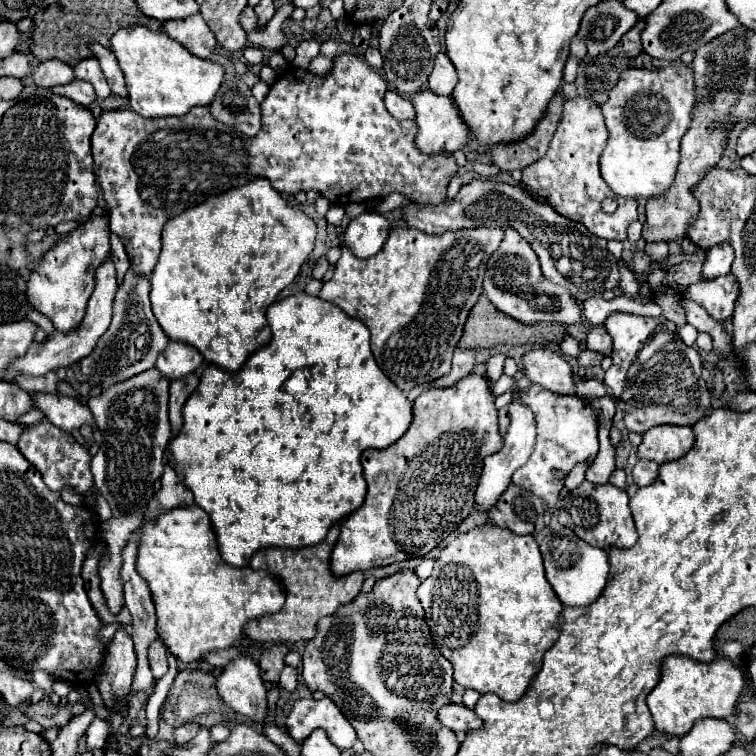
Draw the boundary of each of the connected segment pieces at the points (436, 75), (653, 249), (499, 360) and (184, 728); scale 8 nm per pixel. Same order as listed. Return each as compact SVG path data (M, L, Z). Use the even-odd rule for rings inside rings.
M440 52L434 60L434 70L430 74L430 90L440 96L450 96L456 84L458 84L456 68L448 60L448 56Z
M652 242L652 244L646 244L644 248L648 252L648 256L656 258L656 260L664 260L668 256L668 244L666 242Z
M496 354L496 356L492 356L492 358L486 362L486 378L488 378L488 382L496 382L496 380L502 376L504 360L506 360L506 356Z
M188 722L188 724L182 724L182 726L174 728L176 744L186 744L188 740L192 740L192 736L196 736L198 730L200 730L200 726L196 722Z

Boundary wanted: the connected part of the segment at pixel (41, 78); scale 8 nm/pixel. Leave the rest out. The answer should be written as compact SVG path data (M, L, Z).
M44 60L32 72L34 84L42 86L42 88L52 88L56 84L68 84L72 78L74 78L72 66L68 66L60 60Z

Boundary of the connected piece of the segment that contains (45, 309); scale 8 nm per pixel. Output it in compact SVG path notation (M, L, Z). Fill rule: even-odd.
M108 212L92 216L76 230L60 236L60 240L44 254L42 262L32 270L28 278L26 296L34 310L44 314L58 332L74 330L84 318L86 304L96 284L96 268L110 256L110 228Z

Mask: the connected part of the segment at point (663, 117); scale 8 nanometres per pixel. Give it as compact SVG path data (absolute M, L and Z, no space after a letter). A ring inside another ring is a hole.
M628 68L618 84L610 90L608 102L602 106L602 114L606 118L608 126L608 142L606 148L600 156L600 174L604 182L618 194L626 198L652 198L664 192L668 184L672 184L672 176L676 174L676 164L678 164L678 150L680 150L680 136L688 130L690 118L692 118L692 108L696 104L694 98L694 80L692 72L684 68L682 72L674 74L658 74L646 68Z

